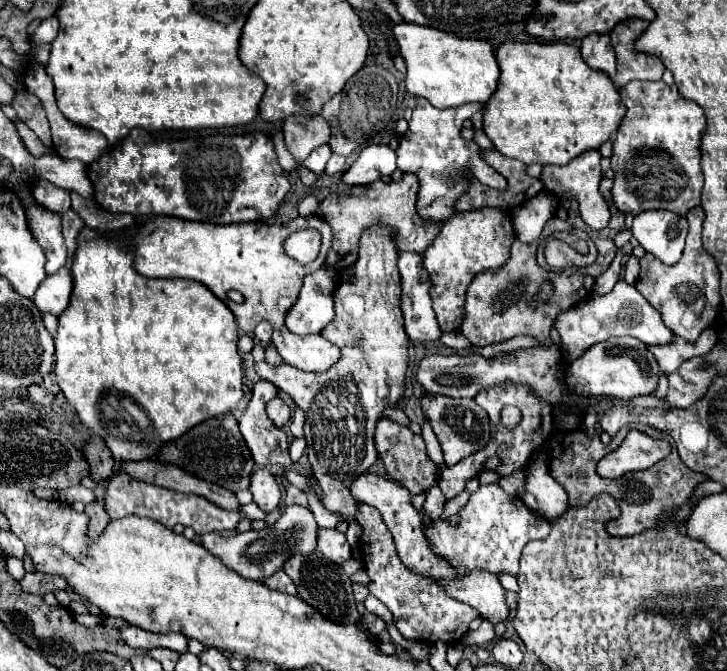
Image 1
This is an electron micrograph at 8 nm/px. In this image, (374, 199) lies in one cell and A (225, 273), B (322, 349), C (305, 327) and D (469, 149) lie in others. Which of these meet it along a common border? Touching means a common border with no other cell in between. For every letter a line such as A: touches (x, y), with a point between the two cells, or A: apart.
A: touches (332, 234)
B: apart
C: touches (333, 268)
D: touches (416, 200)

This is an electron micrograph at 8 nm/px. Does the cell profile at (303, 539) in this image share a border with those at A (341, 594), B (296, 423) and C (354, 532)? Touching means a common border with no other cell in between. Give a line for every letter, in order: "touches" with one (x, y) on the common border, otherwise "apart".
A: touches (300, 554)
B: apart
C: apart

